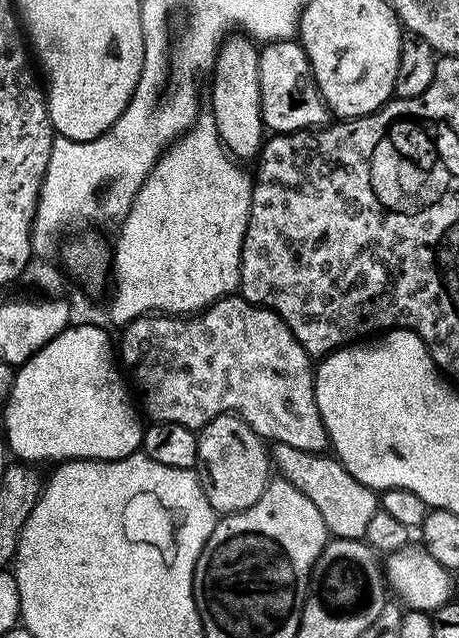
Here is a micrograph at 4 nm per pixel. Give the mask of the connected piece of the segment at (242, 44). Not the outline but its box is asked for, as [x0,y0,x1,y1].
[211,34,267,161]

